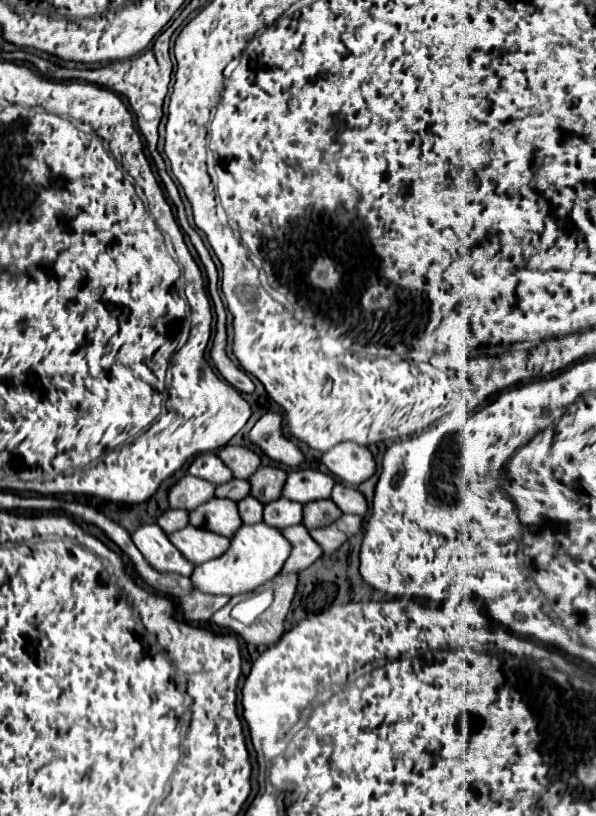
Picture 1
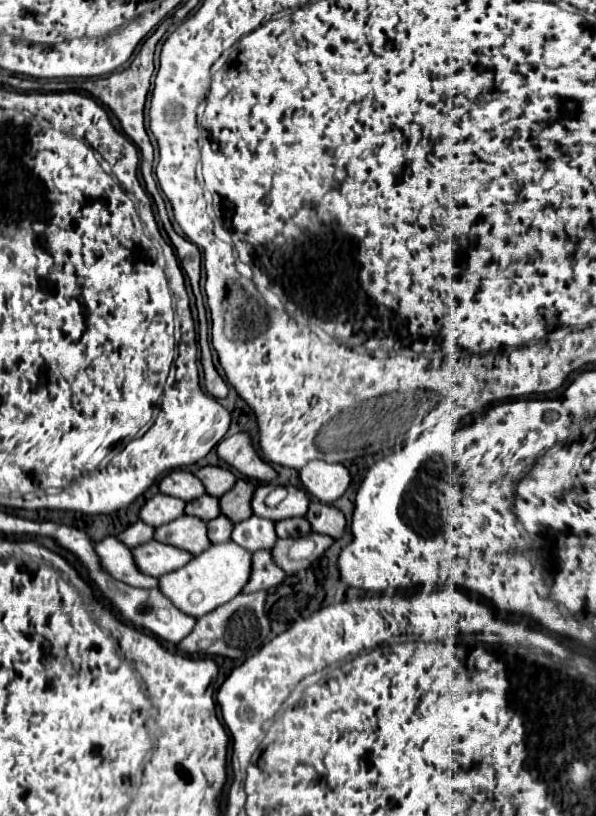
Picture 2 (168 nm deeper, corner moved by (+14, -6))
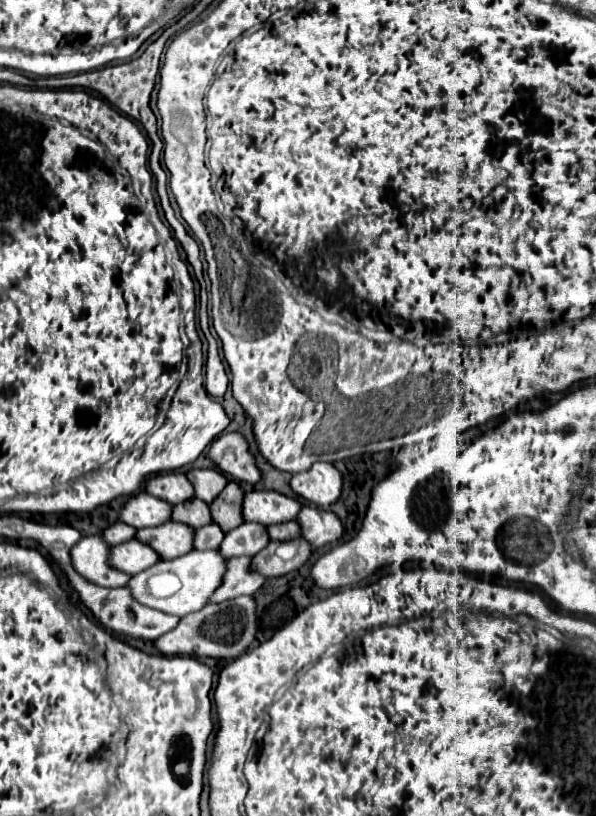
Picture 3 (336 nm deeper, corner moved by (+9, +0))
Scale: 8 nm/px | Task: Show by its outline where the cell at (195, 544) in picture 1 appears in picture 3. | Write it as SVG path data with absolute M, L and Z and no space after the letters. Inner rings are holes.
M129 540L111 548L109 562L111 566L115 566L115 570L137 574L139 570L147 570L149 566L159 562L159 556L149 546L143 546L143 542Z

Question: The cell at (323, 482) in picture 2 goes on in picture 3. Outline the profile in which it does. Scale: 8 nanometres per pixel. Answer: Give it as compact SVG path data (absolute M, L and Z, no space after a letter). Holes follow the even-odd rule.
M315 462L311 470L299 472L289 480L291 490L319 508L329 508L341 494L341 472L327 462Z

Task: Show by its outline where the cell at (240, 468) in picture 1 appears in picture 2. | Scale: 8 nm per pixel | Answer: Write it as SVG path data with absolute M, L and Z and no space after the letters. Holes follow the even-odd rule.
M222 466L198 468L196 476L202 480L206 492L216 496L216 498L226 494L232 488L232 484L236 482L236 474L232 470L228 470L228 468L222 468Z

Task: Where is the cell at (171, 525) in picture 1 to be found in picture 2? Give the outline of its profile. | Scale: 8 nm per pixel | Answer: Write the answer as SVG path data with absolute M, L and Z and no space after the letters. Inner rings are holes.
M138 520L136 524L132 524L130 528L126 528L122 534L118 534L118 538L128 544L130 548L136 548L138 544L146 544L154 538L154 526L146 526L142 520Z

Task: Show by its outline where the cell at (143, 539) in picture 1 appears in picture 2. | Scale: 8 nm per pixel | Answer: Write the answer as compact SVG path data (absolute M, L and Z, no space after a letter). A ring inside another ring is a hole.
M108 536L102 542L98 542L96 552L100 556L104 570L108 570L116 580L126 582L136 588L156 588L158 586L158 578L138 572L130 546L122 544L116 536Z

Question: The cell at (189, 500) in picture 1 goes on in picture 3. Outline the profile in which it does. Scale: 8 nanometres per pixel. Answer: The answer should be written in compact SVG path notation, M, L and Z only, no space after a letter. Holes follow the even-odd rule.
M139 492L123 504L123 508L119 512L119 522L125 522L137 530L149 528L149 526L159 526L171 518L171 508L173 506L169 506L167 502L163 502L151 494Z

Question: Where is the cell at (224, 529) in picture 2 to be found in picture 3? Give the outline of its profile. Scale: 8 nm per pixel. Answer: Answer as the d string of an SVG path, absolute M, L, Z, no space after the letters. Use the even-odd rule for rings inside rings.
M213 522L209 526L203 526L195 530L195 540L193 540L193 550L217 550L223 540L223 532L219 526Z

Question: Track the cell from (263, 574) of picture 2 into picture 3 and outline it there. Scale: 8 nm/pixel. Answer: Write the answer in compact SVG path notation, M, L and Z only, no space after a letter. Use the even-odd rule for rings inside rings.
M231 558L227 562L227 574L223 576L223 586L211 594L211 604L219 604L237 596L253 594L265 584L265 576L249 570L251 558Z

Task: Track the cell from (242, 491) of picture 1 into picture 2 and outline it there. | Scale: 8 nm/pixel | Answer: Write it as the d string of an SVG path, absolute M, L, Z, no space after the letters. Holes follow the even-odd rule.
M204 494L196 500L190 500L186 504L186 514L192 514L192 516L198 516L202 520L212 520L220 514L220 508L218 508L218 498L216 496L210 496L210 494Z

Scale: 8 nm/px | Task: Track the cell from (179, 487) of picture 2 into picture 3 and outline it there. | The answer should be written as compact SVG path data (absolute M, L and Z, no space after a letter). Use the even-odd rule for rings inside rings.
M177 472L159 474L159 476L149 478L145 484L145 492L155 498L167 500L169 504L179 504L193 496L193 488L189 480L185 478L185 474L177 474Z

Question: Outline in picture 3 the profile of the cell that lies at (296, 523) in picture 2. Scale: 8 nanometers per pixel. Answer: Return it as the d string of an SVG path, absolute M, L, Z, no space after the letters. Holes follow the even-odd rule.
M295 520L291 522L283 522L283 524L273 524L267 528L269 540L277 540L277 542L287 542L287 540L295 540L299 538L299 526Z

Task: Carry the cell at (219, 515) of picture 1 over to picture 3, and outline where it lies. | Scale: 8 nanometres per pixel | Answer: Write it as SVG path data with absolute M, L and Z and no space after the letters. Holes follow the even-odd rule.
M163 522L161 526L141 528L135 538L147 546L151 546L161 560L171 560L193 550L193 530L179 522Z

